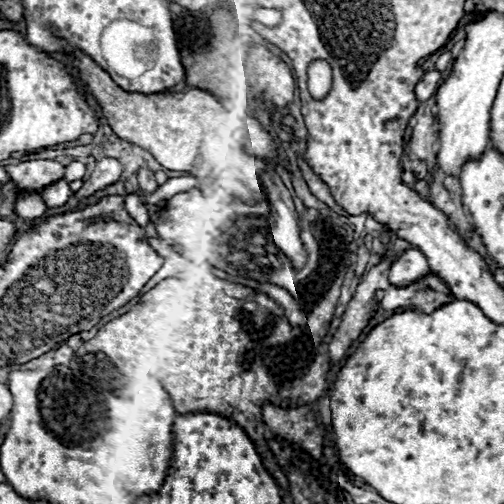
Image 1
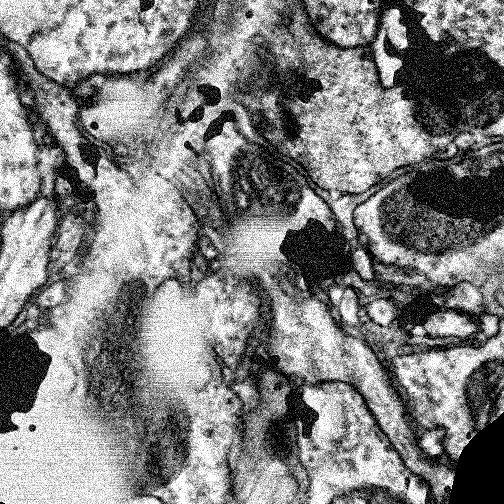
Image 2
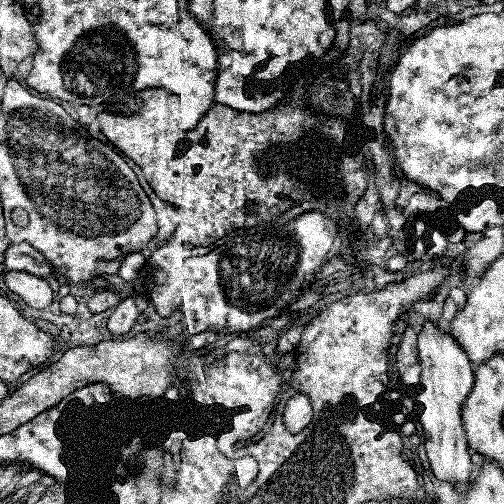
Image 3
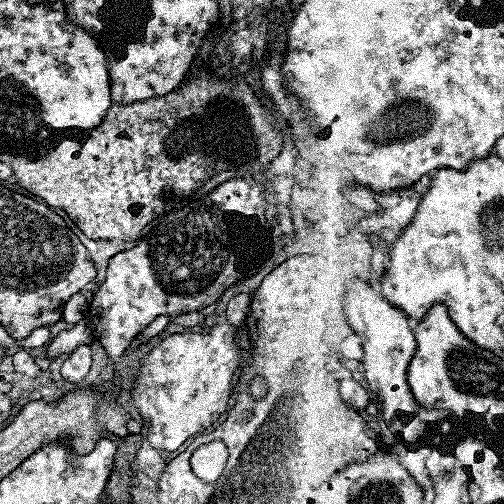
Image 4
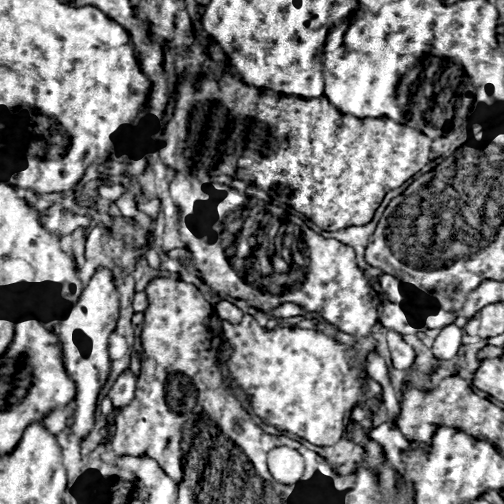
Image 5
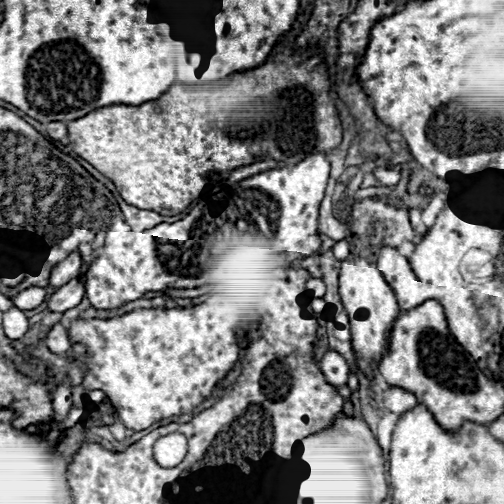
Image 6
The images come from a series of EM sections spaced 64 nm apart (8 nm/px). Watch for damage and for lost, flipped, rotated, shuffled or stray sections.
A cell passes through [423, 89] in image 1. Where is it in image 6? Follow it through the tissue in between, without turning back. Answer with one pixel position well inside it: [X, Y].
[333, 368]

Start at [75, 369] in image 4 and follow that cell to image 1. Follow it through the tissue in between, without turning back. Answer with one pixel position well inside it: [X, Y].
[146, 184]

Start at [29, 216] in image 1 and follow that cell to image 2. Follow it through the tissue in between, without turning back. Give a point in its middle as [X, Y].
[463, 298]

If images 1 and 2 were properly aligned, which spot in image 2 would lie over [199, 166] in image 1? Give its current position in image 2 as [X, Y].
[298, 300]

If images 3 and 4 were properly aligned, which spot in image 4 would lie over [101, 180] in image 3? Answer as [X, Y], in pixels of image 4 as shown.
[27, 230]

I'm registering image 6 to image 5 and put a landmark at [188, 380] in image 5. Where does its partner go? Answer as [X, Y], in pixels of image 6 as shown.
[269, 363]

